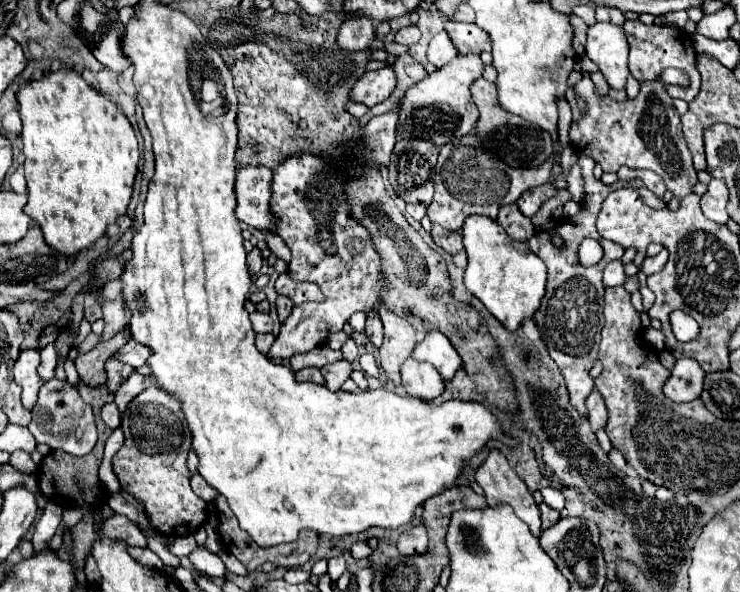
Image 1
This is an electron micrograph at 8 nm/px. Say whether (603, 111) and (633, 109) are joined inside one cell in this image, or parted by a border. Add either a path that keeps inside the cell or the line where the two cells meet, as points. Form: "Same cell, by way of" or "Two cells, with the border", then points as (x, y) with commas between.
Same cell, by way of (618, 112)

